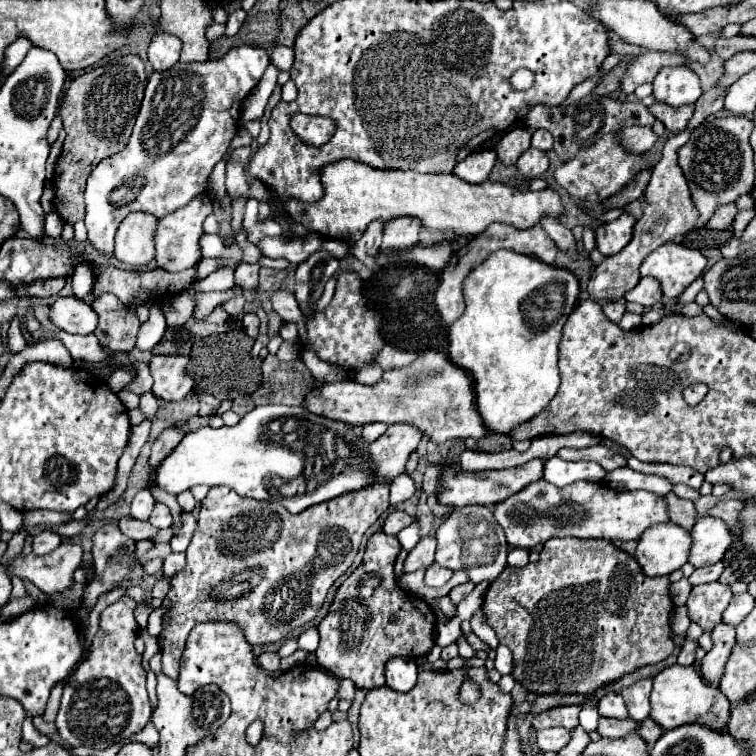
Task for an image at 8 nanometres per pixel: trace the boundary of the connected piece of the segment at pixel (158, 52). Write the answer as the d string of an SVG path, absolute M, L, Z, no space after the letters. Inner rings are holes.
M158 31L154 33L148 45L148 61L156 71L170 69L174 63L178 63L180 49L182 49L182 41L176 35Z

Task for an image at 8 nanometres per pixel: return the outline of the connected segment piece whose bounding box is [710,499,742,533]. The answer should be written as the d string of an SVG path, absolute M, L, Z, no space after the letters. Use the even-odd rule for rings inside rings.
M728 499L728 501L720 501L716 507L710 509L710 515L712 517L718 517L722 519L732 533L738 531L738 513L742 509L742 501L738 499Z

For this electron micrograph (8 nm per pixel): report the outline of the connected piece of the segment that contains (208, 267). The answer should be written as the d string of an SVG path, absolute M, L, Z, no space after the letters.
M202 259L198 263L198 273L196 273L196 279L204 279L208 277L212 271L216 271L220 267L220 259Z

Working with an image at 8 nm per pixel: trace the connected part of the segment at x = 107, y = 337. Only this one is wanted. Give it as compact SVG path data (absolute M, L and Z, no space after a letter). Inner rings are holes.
M112 293L98 297L92 303L92 309L100 317L94 335L102 347L122 353L128 353L136 347L136 333L140 329L140 323L134 309L120 305Z

